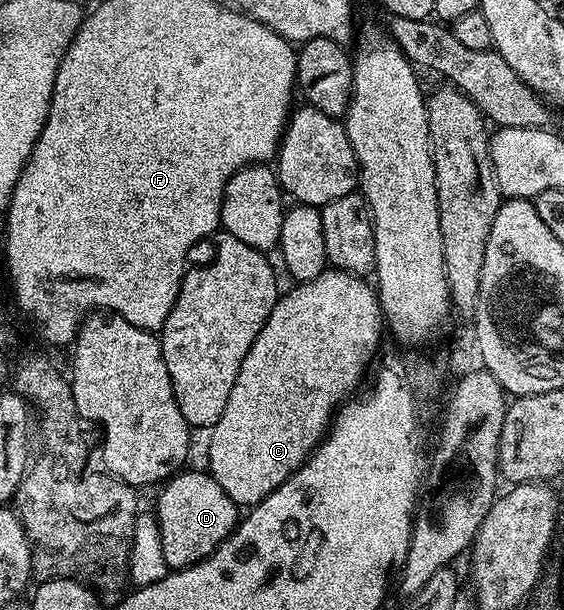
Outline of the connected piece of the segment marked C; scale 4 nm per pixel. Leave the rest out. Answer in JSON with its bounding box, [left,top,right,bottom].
[207,266,383,506]

